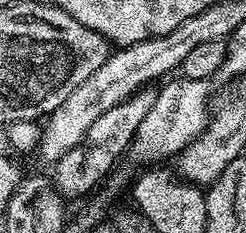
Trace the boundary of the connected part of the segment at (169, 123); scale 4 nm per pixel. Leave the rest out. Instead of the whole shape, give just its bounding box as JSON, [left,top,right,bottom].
[129,78,209,166]

